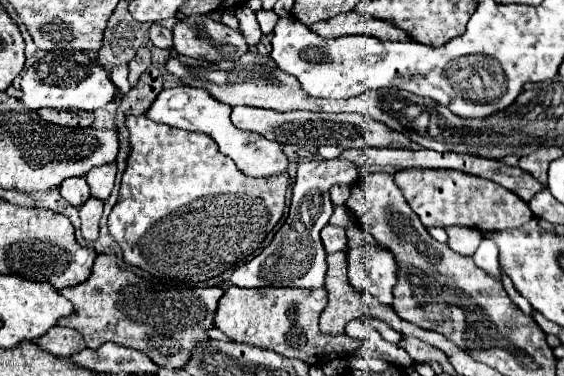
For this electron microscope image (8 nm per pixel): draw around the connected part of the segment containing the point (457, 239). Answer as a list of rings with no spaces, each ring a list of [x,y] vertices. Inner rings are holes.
[[[448,226],[444,228],[446,234],[448,234],[448,240],[446,244],[458,252],[458,254],[464,254],[464,256],[472,256],[482,240],[482,232],[474,230],[474,228],[466,228],[466,226]]]

